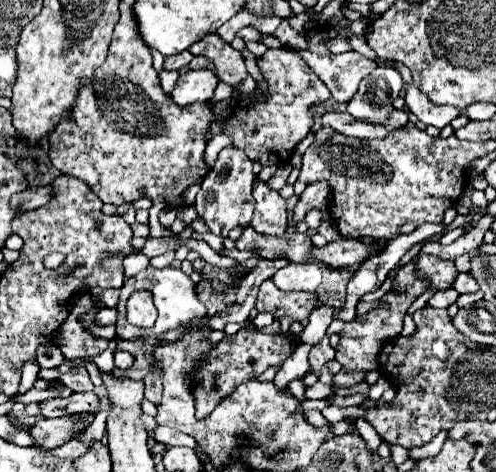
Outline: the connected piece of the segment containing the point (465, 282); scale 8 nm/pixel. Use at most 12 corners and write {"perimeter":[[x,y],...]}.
{"perimeter":[[459,273],[454,288],[459,294],[475,293],[477,281]]}

